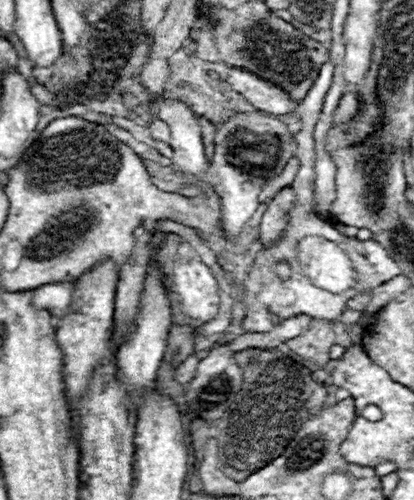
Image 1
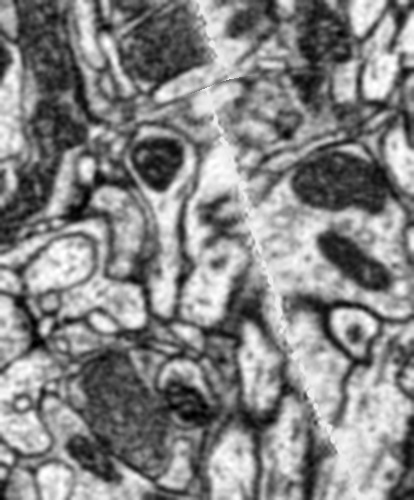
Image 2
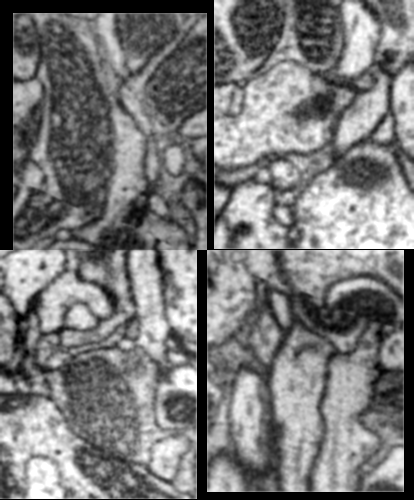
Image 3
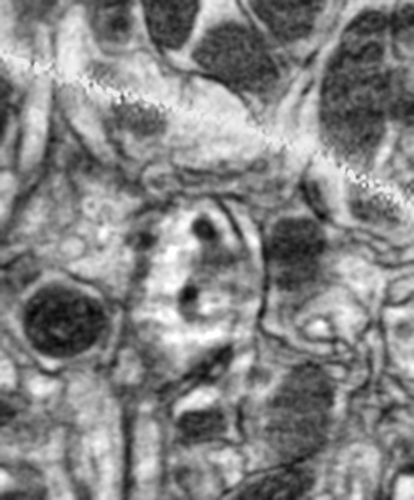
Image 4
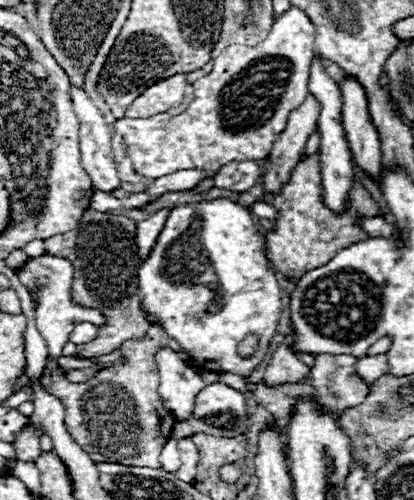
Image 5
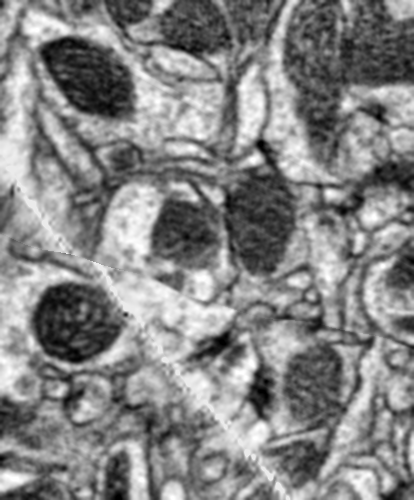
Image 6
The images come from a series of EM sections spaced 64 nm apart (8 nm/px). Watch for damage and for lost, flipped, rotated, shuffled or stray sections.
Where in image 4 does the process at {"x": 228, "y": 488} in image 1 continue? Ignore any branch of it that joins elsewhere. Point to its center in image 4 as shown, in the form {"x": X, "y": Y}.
{"x": 230, "y": 462}

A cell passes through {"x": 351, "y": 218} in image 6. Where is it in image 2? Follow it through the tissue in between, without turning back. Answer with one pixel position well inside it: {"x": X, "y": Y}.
{"x": 4, "y": 279}

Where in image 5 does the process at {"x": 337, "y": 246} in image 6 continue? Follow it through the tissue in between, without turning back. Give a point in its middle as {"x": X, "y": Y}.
{"x": 55, "y": 316}

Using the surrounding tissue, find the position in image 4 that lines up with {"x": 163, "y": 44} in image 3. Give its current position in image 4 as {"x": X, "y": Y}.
{"x": 270, "y": 21}

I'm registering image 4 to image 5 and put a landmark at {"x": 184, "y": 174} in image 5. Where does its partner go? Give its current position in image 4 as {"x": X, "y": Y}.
{"x": 212, "y": 178}

